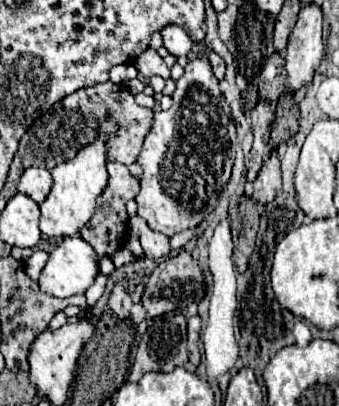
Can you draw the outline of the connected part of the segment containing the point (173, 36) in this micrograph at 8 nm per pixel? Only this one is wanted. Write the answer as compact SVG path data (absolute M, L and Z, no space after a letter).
M168 25L162 29L162 39L164 39L164 47L168 49L168 53L172 53L174 57L188 57L192 51L192 41L186 35L186 31L178 25Z

